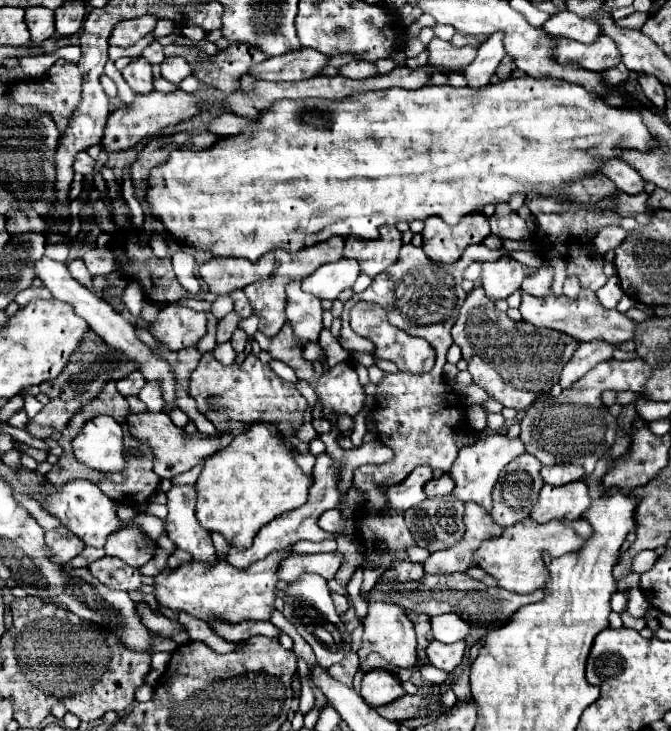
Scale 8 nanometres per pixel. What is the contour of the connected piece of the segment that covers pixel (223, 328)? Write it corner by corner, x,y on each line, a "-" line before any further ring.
228,314
228,316
224,316
220,322
218,322
218,332
216,332
216,342
228,342
230,338
232,338
232,334
234,334
234,330
238,328
238,322
240,322
240,318
236,316
236,314

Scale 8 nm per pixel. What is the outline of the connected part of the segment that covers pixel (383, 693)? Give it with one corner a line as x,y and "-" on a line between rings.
372,670
362,678
360,696
364,702
368,702
368,706
386,706
404,694
406,692
400,680
386,670

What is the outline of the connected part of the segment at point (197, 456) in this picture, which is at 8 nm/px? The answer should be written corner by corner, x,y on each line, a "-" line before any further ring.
144,412
144,414
128,414
130,420
130,432
136,440
146,440
154,450
154,472
160,478
174,478
176,474
182,474
190,468
194,468
200,460
212,456
220,450
220,436
208,436
202,432
194,432
192,436
186,436
184,428
174,426
168,414
164,412

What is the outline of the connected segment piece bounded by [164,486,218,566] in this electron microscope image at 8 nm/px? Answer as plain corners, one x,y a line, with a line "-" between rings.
172,486
166,492
168,498
168,516
164,528
174,544
182,550
188,550
196,562
214,566
218,562
216,550
212,546
210,534
200,526
196,518
196,490
194,486

